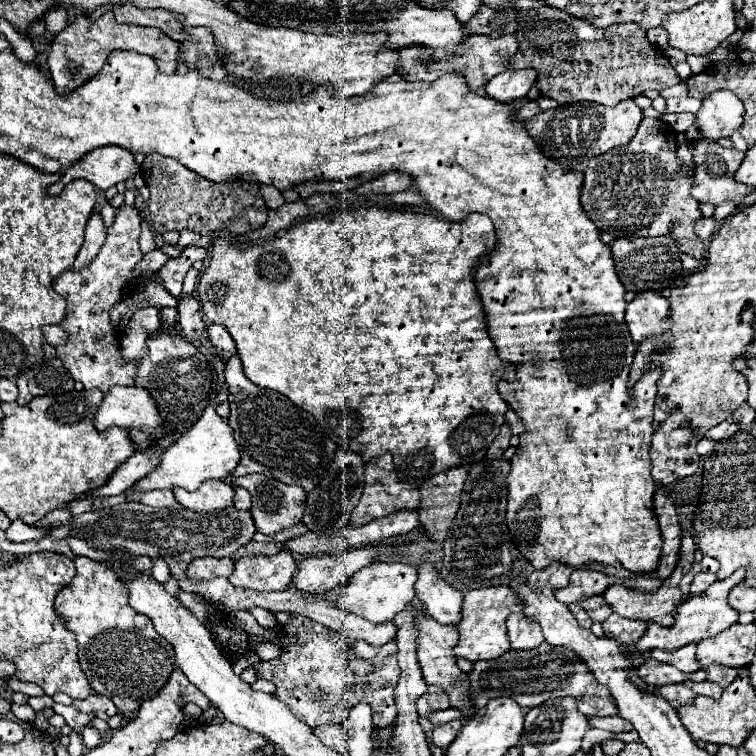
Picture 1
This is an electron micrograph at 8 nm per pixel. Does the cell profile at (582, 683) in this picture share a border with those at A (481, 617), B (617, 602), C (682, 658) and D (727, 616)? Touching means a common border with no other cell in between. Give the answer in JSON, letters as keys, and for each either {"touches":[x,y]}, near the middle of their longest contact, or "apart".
{"A":{"touches":[492,659]},"B":"apart","C":"apart","D":"apart"}

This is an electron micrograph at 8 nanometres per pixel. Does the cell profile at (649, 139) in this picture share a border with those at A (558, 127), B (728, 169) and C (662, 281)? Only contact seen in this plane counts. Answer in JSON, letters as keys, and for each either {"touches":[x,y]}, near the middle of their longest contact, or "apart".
{"A":{"touches":[614,148]},"B":{"touches":[690,189]},"C":{"touches":[654,236]}}

